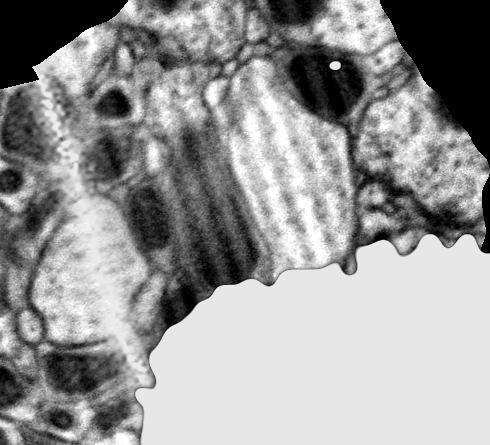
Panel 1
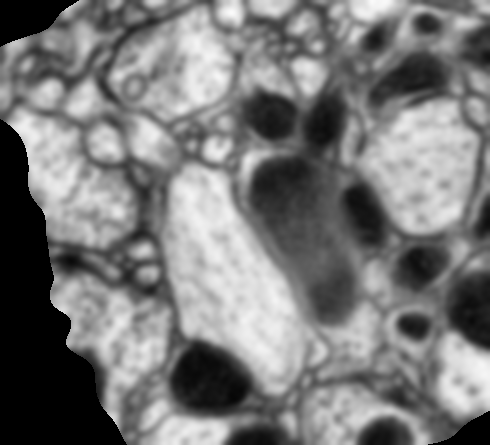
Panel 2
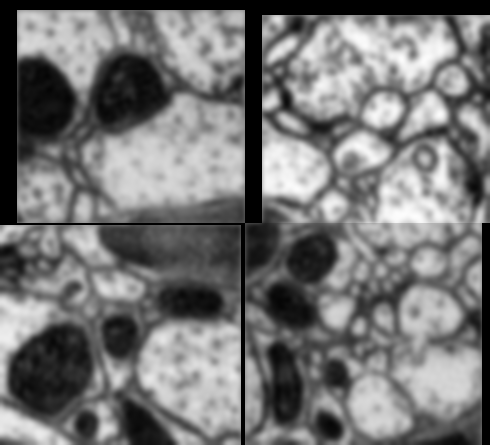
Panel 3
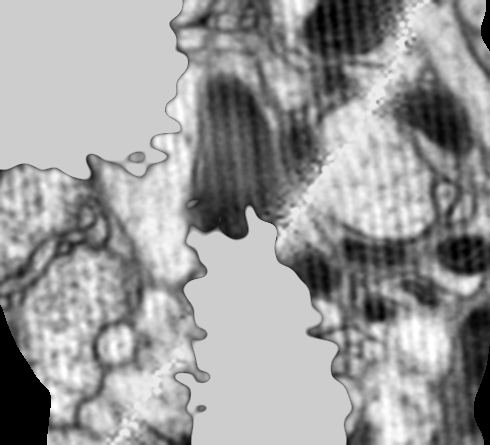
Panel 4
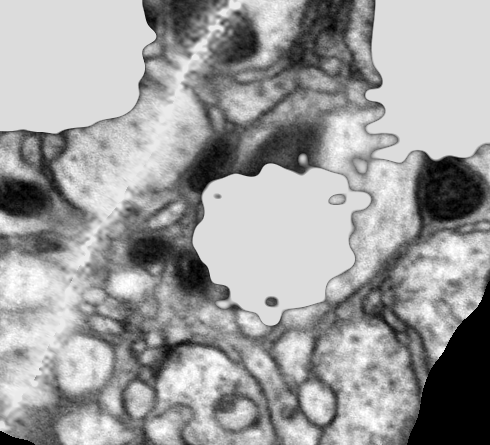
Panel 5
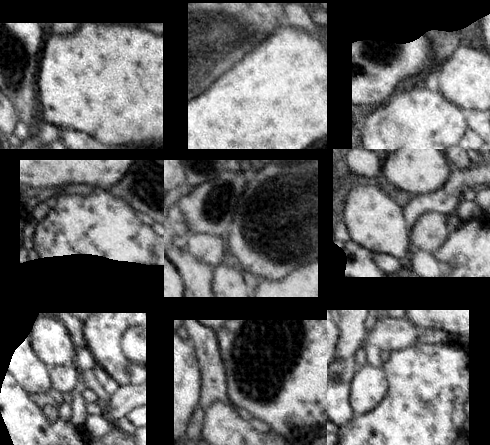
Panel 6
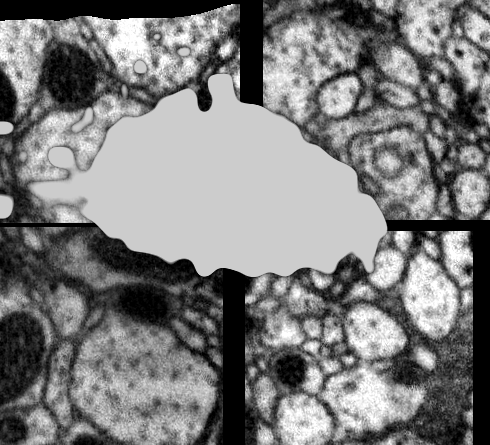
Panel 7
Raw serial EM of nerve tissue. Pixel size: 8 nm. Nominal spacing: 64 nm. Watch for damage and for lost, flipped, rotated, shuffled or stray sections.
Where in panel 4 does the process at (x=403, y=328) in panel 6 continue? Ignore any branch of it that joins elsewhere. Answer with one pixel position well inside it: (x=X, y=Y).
(x=158, y=308)

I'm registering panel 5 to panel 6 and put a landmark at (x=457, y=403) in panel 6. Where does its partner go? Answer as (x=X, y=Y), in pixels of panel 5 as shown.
(x=391, y=348)

